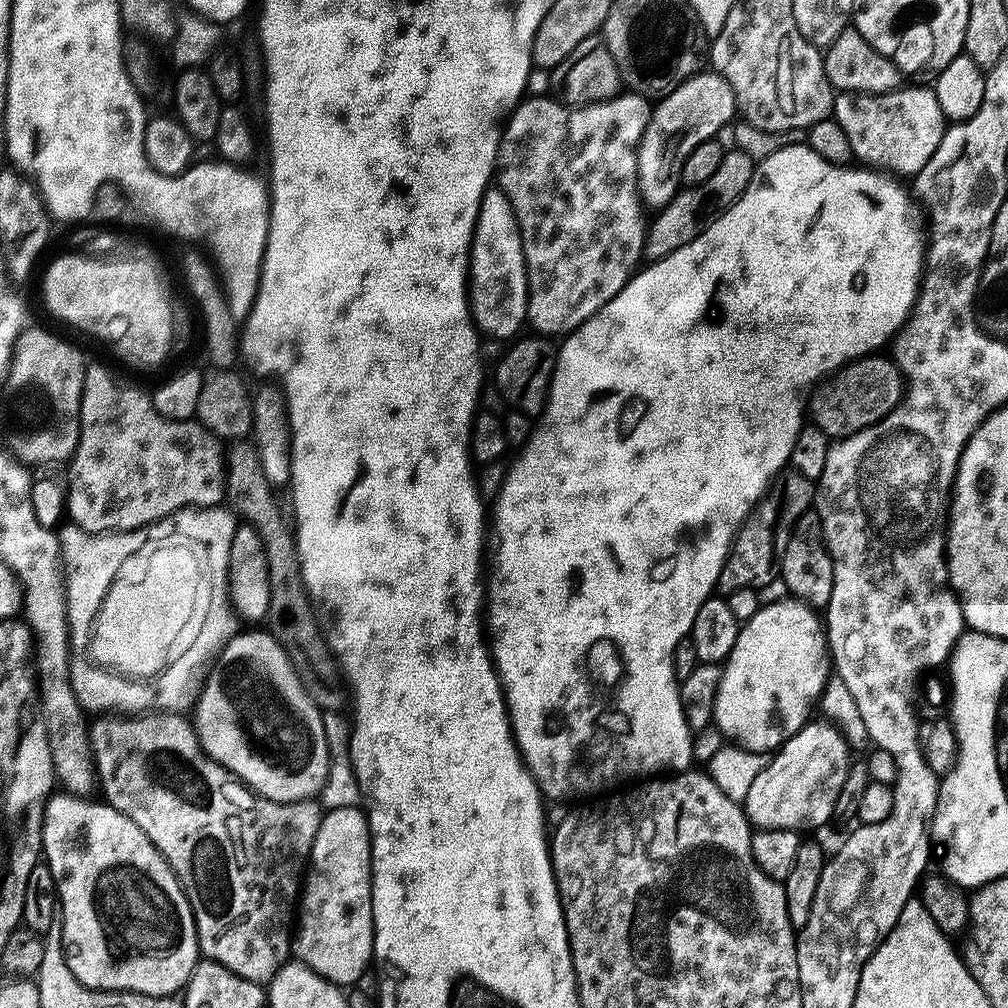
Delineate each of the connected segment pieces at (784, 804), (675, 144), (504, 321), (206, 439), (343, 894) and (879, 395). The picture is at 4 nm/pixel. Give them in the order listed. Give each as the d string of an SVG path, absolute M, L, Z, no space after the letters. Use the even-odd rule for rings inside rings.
M805 723L804 727L784 741L771 757L773 760L769 759L754 782L750 782L750 790L742 801L742 809L753 829L800 830L803 824L820 828L827 820L833 819L832 811L840 787L848 777L850 744L839 727L831 723L812 723Z
M712 70L691 76L682 86L678 86L678 90L663 97L653 107L636 150L636 191L639 199L647 207L649 204L652 210L659 210L671 202L681 187L682 166L690 150L694 150L698 142L713 139L716 131L737 112L736 99L730 86Z
M492 186L480 199L472 250L468 257L468 306L472 323L496 340L511 341L528 315L528 271L524 265L518 222L506 194Z
M89 363L84 369L84 389L80 403L80 437L76 443L76 451L70 457L67 465L66 487L68 502L66 516L73 524L77 524L83 532L132 532L136 528L143 528L145 524L152 524L163 516L171 516L185 508L214 508L225 503L228 491L228 469L226 467L226 448L220 437L209 432L203 424L195 419L167 420L152 404L152 397L146 391L139 392L136 388L123 388L116 380L108 377L108 372L100 364Z
M336 806L333 812L325 811L320 818L318 834L314 838L314 846L310 857L310 867L298 896L298 923L294 928L294 956L301 964L305 964L311 972L317 972L323 980L337 986L355 985L363 972L369 971L374 960L372 943L374 942L374 926L372 925L372 834L368 830L368 817L356 806Z
M869 354L867 356L859 357L855 360L850 360L848 361L847 364L844 365L844 367L835 369L835 371L833 371L831 374L825 375L823 379L821 379L819 383L817 383L815 387L811 389L810 395L812 395L812 397L810 397L809 400L807 397L806 400L807 415L808 412L810 415L812 415L809 416L811 423L815 424L816 427L823 430L825 434L829 436L829 438L843 438L849 436L850 434L854 434L858 430L862 430L866 426L870 426L871 424L876 424L877 421L879 421L881 418L883 418L886 415L886 413L891 412L892 409L895 408L896 405L900 403L906 387L905 383L902 381L900 369L896 367L895 361L890 359L887 355L884 355L885 357L880 355L884 354Z

